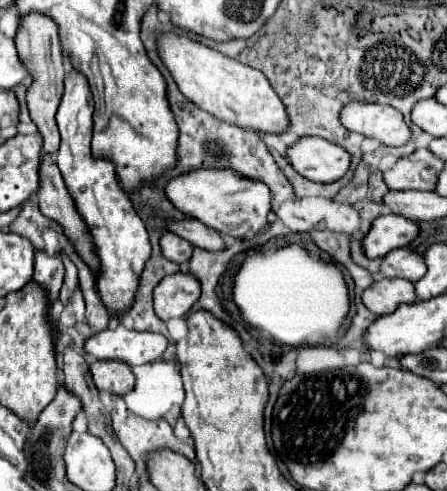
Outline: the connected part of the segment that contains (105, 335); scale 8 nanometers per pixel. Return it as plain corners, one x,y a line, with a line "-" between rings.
119,323
115,329
101,331
101,335
93,335
85,343
85,351
95,359
119,359
129,365
145,365
163,357
167,351
167,337
149,331
127,329

